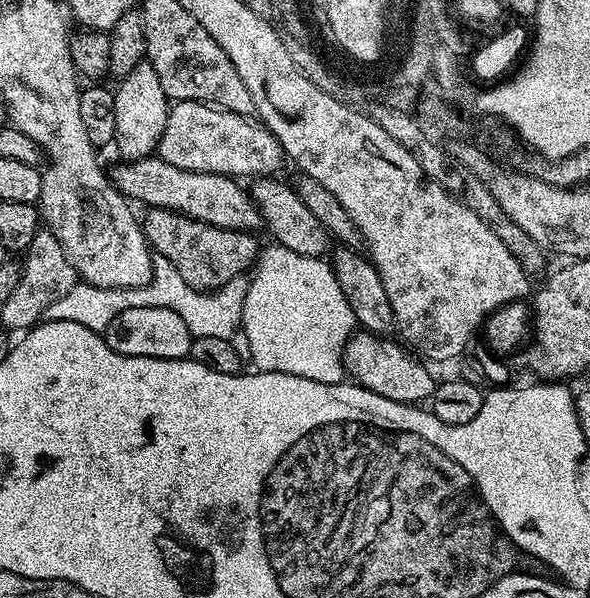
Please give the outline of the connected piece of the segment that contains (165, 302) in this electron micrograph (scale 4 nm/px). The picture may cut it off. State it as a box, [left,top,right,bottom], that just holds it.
[45,254,250,339]

